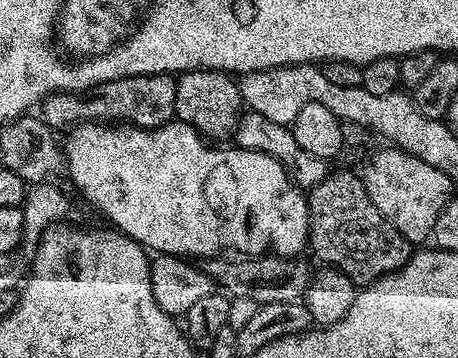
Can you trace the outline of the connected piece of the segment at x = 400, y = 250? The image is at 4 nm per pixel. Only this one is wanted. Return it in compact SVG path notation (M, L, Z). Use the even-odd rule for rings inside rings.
M330 170L319 185L308 188L308 246L322 259L322 264L336 267L354 284L373 283L390 275L409 260L411 244L389 224L367 197L364 178L349 171Z

